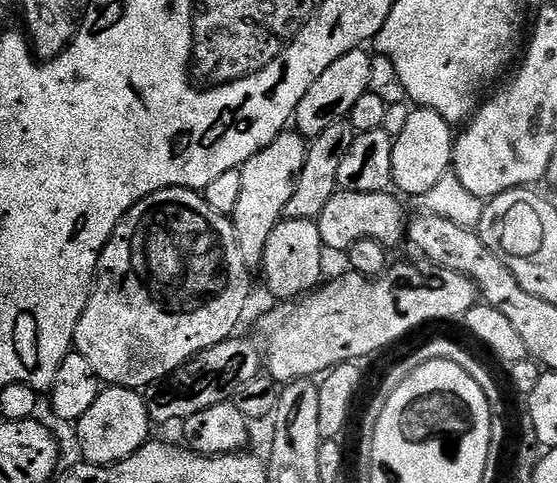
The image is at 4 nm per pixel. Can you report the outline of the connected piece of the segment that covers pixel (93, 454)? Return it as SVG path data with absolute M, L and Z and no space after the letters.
M102 387L99 398L95 398L95 403L88 408L87 414L75 422L75 428L77 444L88 463L102 466L117 464L150 443L151 421L146 397L135 388Z

